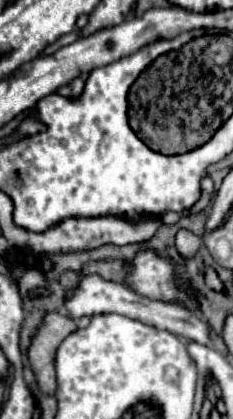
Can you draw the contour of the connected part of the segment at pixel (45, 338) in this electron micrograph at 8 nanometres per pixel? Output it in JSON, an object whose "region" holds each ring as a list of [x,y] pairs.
{"region":[[[48,312],[30,342],[28,360],[32,364],[34,378],[44,394],[56,392],[54,356],[62,340],[72,332],[76,332],[76,324],[72,318],[62,316],[58,312]]]}

